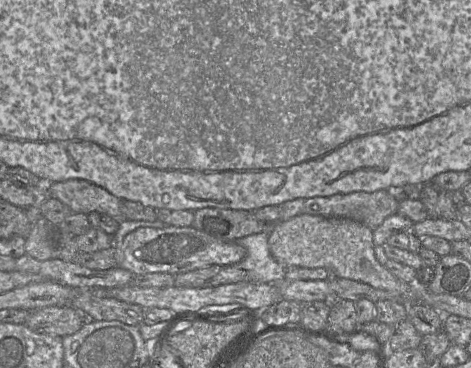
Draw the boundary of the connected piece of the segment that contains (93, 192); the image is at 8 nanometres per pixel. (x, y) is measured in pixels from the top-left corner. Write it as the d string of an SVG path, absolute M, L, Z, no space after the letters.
M82 179L44 184L49 197L65 204L71 213L105 213L115 219L123 219L121 199L102 187Z

